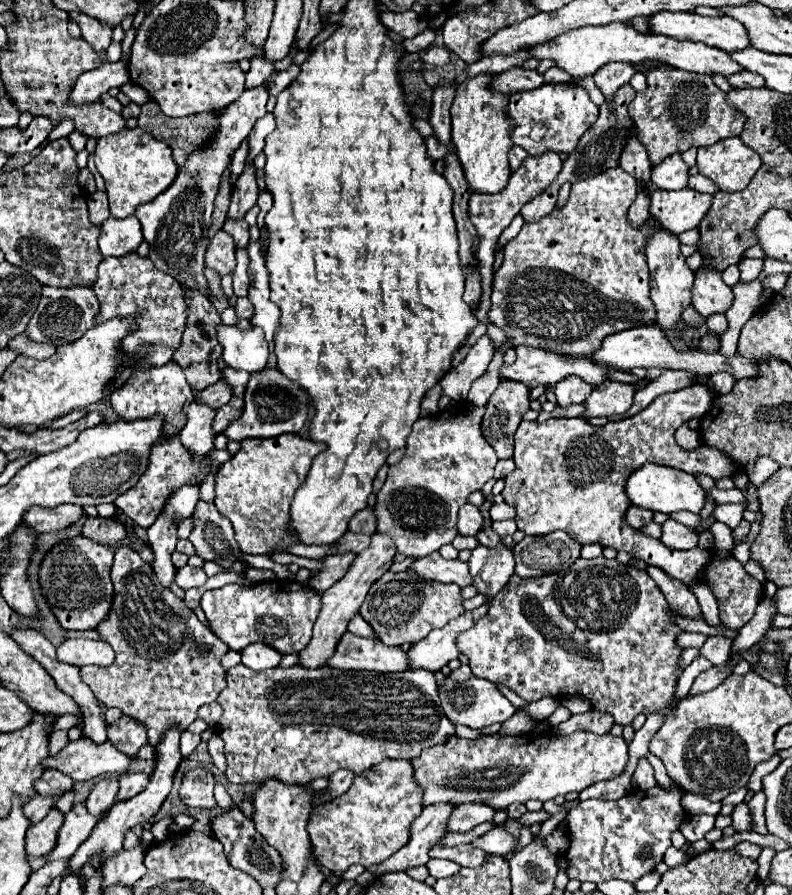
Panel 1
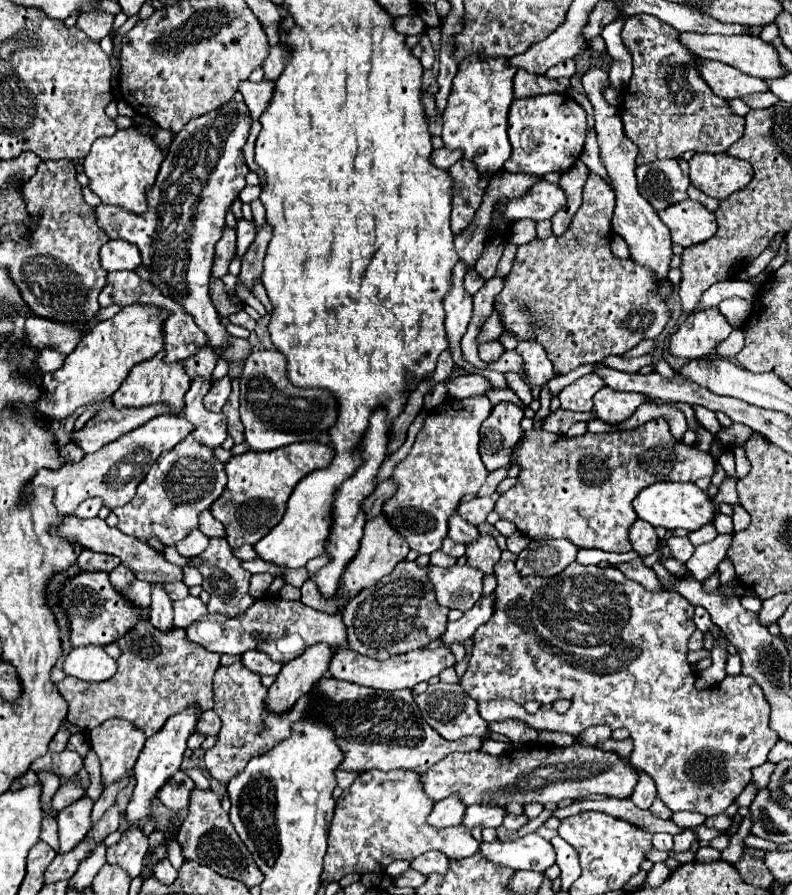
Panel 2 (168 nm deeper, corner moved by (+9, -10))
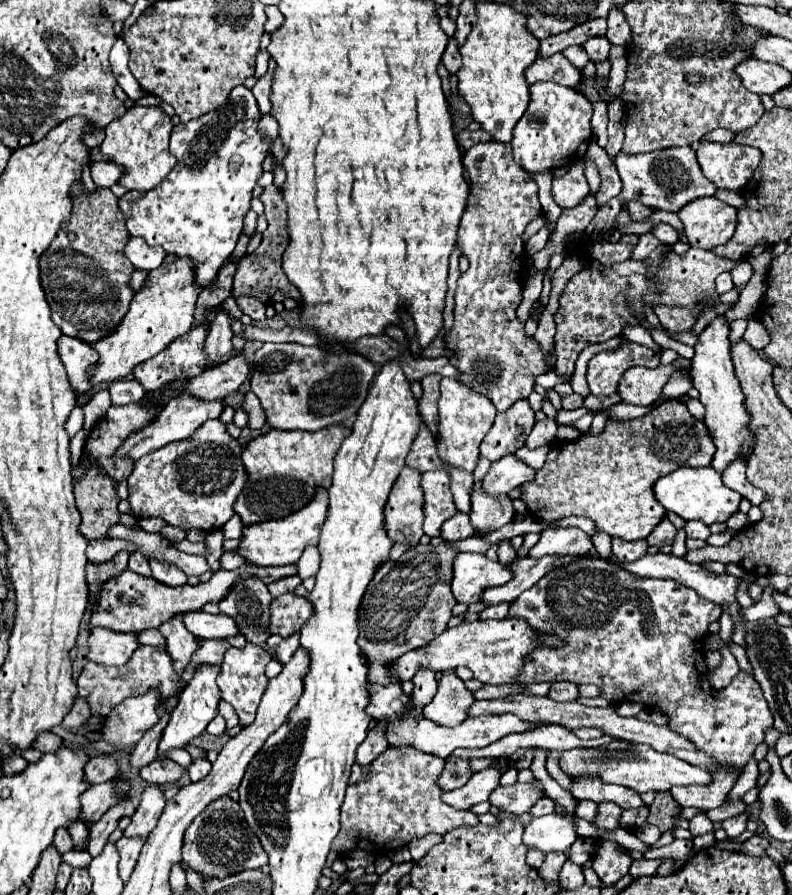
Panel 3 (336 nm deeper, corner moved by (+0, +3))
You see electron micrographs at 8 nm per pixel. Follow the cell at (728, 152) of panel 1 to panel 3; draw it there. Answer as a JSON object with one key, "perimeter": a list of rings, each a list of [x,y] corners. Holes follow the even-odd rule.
{"perimeter":[[[700,143],[696,155],[704,177],[718,189],[738,191],[752,179],[762,151],[736,143]]]}

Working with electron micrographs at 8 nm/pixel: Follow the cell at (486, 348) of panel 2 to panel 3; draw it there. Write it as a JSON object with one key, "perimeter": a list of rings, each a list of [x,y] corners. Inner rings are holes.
{"perimeter":[[[490,141],[490,143],[478,143],[478,145],[470,147],[470,149],[464,153],[464,167],[466,167],[466,171],[468,171],[468,175],[470,175],[472,189],[470,189],[470,195],[468,195],[466,211],[464,211],[462,221],[460,221],[460,227],[458,227],[458,247],[460,247],[460,251],[462,251],[462,255],[468,257],[470,267],[468,267],[468,271],[462,273],[460,279],[458,279],[456,307],[454,307],[454,327],[452,327],[450,335],[448,335],[448,349],[454,353],[454,355],[450,355],[454,367],[458,367],[460,373],[464,375],[464,379],[460,379],[460,383],[472,383],[472,387],[476,387],[476,391],[484,391],[484,395],[488,395],[488,397],[496,403],[496,409],[498,409],[498,411],[504,411],[504,409],[508,409],[516,399],[526,399],[526,397],[534,391],[534,377],[540,375],[540,373],[544,373],[544,371],[546,371],[546,365],[548,365],[548,361],[544,359],[544,353],[540,351],[540,347],[538,347],[538,343],[534,341],[534,337],[528,337],[528,335],[524,333],[524,325],[518,323],[518,319],[516,319],[516,307],[520,305],[520,299],[522,299],[522,291],[520,291],[520,285],[516,283],[516,279],[518,279],[518,275],[522,273],[520,269],[526,269],[526,265],[528,265],[528,263],[524,263],[524,261],[528,261],[528,255],[526,255],[524,245],[522,245],[522,233],[524,233],[524,229],[526,229],[526,225],[528,225],[530,221],[534,221],[538,215],[542,215],[542,205],[540,205],[540,201],[538,201],[538,187],[536,187],[536,183],[530,179],[530,175],[528,175],[520,165],[514,163],[510,145],[492,143],[492,141]]]}

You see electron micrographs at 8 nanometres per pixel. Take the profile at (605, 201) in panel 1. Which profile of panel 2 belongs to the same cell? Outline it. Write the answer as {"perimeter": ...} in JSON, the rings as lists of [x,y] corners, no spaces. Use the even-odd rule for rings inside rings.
{"perimeter":[[[589,170],[583,188],[583,204],[577,210],[573,224],[563,236],[549,236],[547,240],[533,240],[519,246],[511,274],[505,278],[505,288],[497,296],[495,306],[503,316],[505,330],[519,340],[539,342],[547,358],[555,364],[555,374],[567,374],[573,368],[589,362],[601,362],[611,354],[623,354],[647,338],[657,338],[669,322],[669,306],[659,296],[655,274],[633,260],[619,260],[611,256],[609,234],[611,214],[615,208],[615,194],[611,186]]]}

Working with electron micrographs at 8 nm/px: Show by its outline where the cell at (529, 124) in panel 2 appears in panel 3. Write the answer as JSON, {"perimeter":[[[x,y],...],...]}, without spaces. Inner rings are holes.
{"perimeter":[[[534,83],[530,85],[530,103],[522,119],[514,127],[512,151],[514,159],[526,171],[544,171],[568,167],[584,159],[588,143],[592,139],[592,105],[590,101],[572,87],[556,83]]]}

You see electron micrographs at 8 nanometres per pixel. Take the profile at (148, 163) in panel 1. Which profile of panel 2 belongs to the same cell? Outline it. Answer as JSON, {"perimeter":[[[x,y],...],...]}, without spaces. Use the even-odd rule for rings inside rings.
{"perimeter":[[[137,124],[127,130],[117,130],[109,138],[97,138],[91,152],[85,158],[85,174],[89,176],[89,188],[101,198],[103,204],[121,206],[129,212],[141,214],[147,210],[145,190],[155,182],[155,176],[163,162],[163,150],[153,142],[151,134],[143,134]]]}

